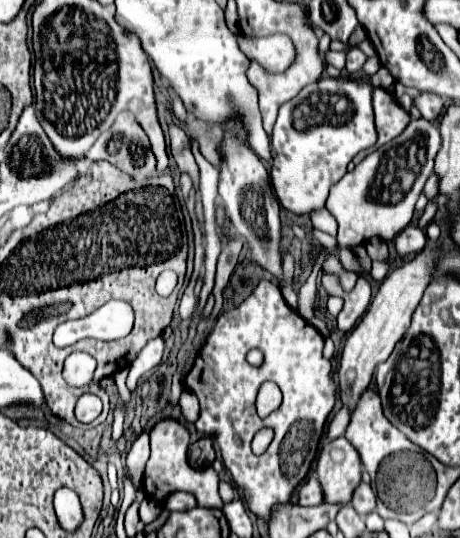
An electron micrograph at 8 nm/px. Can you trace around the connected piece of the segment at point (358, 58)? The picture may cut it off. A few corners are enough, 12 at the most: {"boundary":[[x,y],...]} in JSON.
{"boundary":[[360,49],[346,55],[346,71],[358,73],[366,63],[366,55]]}

